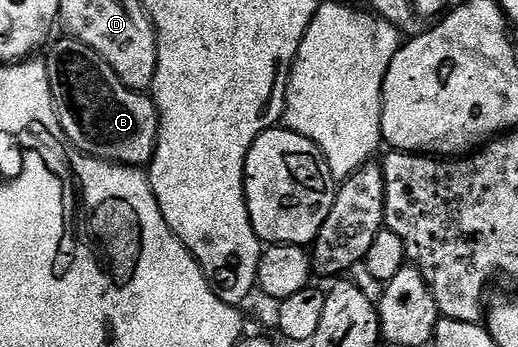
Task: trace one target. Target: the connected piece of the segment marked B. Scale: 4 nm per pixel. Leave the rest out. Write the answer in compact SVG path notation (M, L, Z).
M69 35L63 38L49 46L50 54L45 54L44 60L58 122L67 141L75 149L101 161L149 166L158 146L158 109L153 96L129 89L88 43L80 43Z

